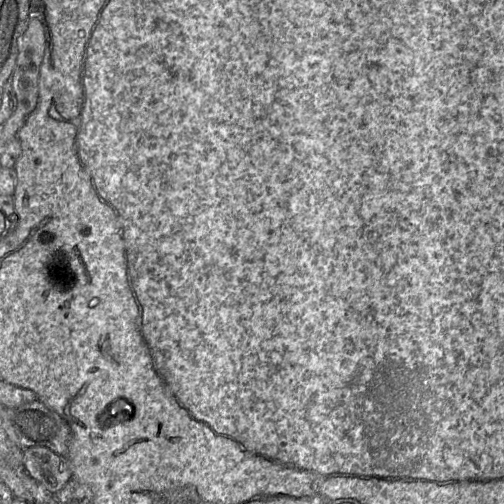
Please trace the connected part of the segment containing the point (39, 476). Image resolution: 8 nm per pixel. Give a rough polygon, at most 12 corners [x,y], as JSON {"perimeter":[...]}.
{"perimeter":[[24,450],[24,469],[51,494],[72,478],[66,457]]}

